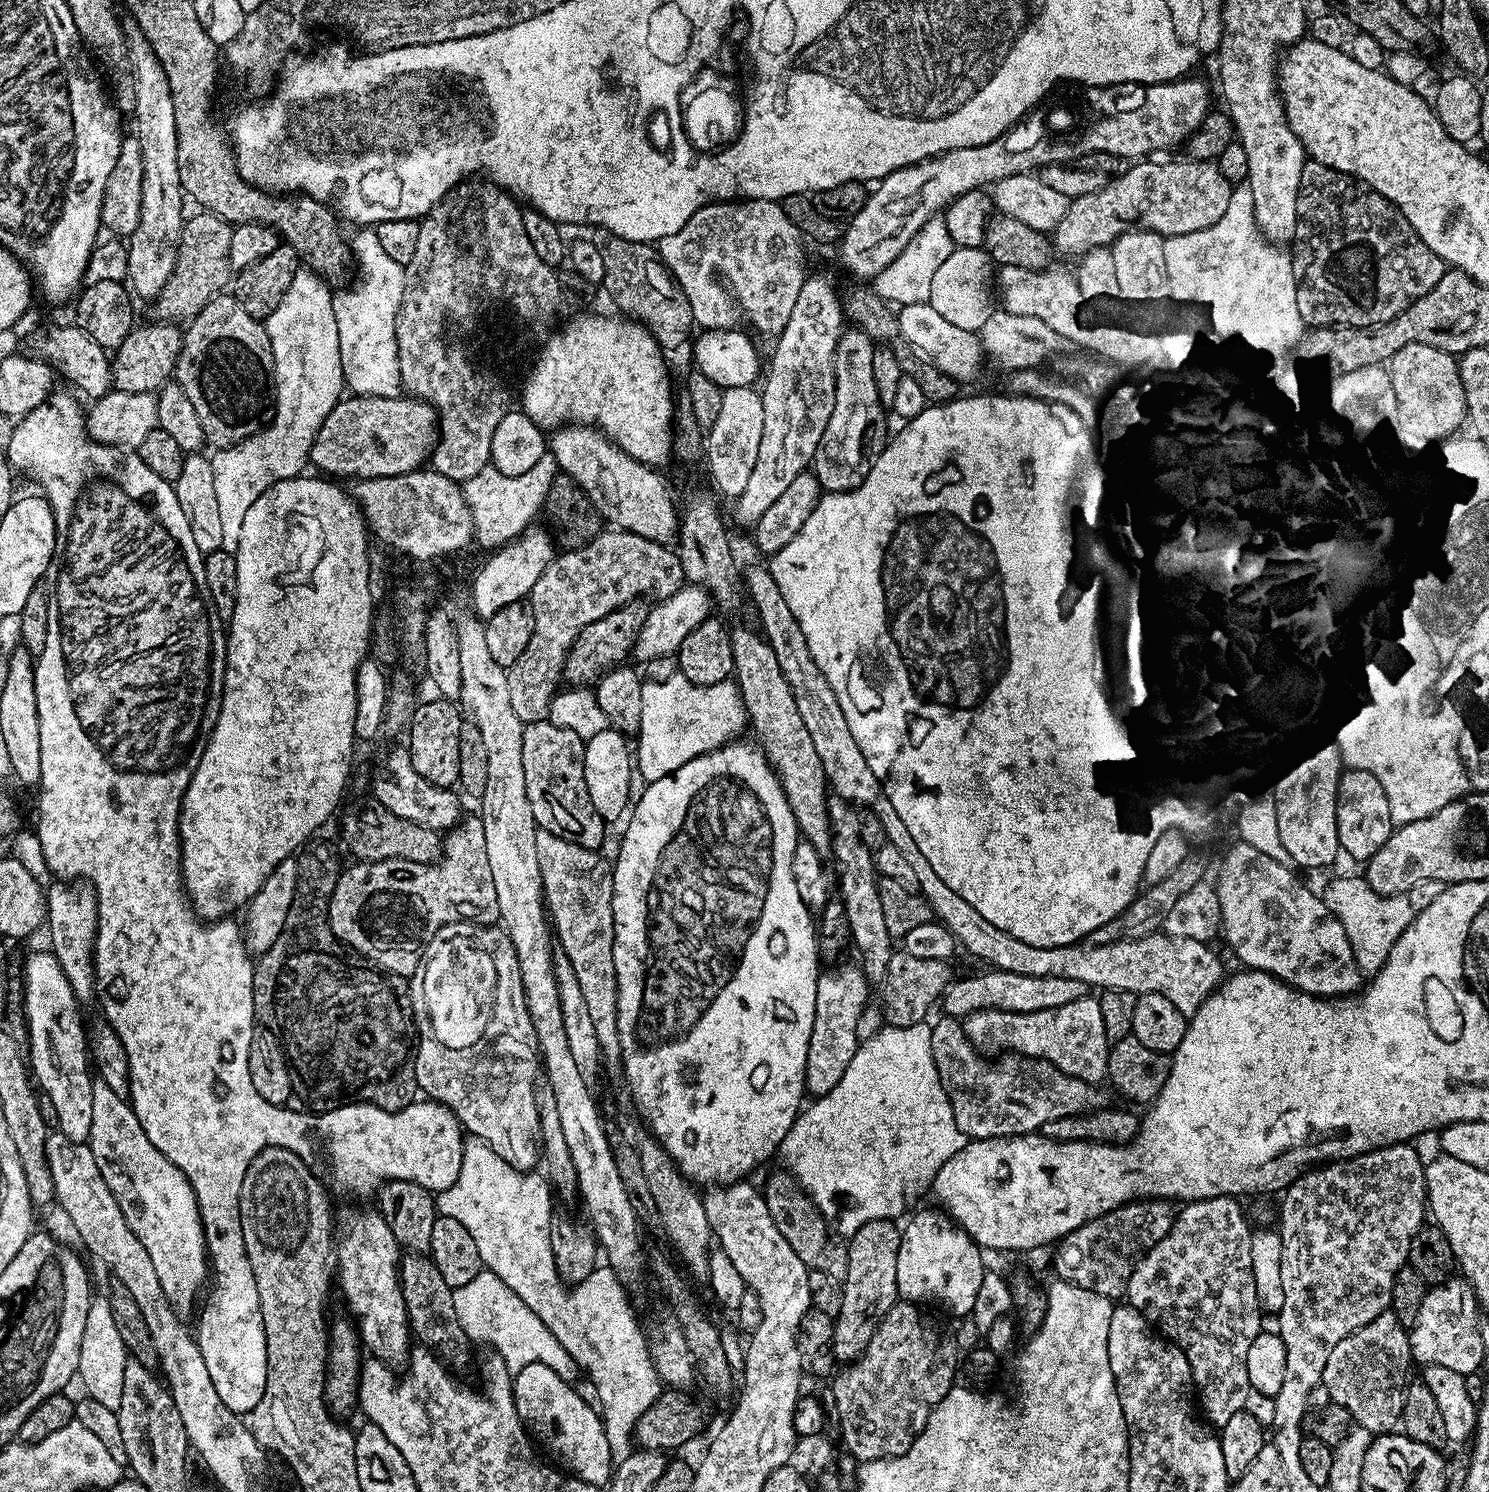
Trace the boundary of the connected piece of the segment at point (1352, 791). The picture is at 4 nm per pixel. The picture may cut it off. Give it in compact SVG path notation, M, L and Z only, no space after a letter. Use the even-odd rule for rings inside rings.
M1348 770L1340 778L1340 794L1338 797L1338 819L1340 829L1340 851L1346 857L1353 856L1360 862L1366 862L1391 838L1394 825L1392 811L1390 810L1390 798L1386 790L1382 790L1382 782L1374 778L1374 774Z

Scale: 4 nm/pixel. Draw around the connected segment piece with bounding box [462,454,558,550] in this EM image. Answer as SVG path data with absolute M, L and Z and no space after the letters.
M546 454L526 470L526 474L511 476L502 474L491 466L478 470L478 474L463 481L462 489L465 502L473 515L473 537L475 543L480 543L487 550L503 548L511 540L517 539L525 528L533 523L537 515L541 515L544 499L558 475L556 459Z

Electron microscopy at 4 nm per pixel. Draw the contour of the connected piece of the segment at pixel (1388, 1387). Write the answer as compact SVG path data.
M1389 1310L1330 1350L1322 1383L1330 1390L1332 1403L1345 1408L1359 1427L1374 1434L1392 1434L1404 1415L1404 1390L1410 1383L1408 1367L1413 1364L1409 1329Z

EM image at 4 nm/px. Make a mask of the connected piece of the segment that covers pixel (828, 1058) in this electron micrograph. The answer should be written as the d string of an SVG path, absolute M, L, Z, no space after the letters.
M855 967L836 968L833 972L821 971L816 983L814 1030L810 1034L804 1075L804 1087L809 1097L819 1098L830 1094L830 1090L834 1090L834 1086L842 1082L842 1074L846 1074L850 1058L854 1058L862 1043L862 1036L859 1036L860 1015L864 1012L870 985L864 977L863 967Z

